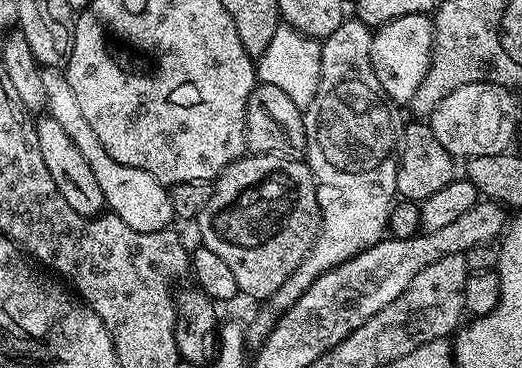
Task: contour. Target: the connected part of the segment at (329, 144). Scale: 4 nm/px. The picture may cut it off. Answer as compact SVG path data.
M351 16L344 20L337 28L337 32L333 32L328 38L322 39L321 42L321 84L317 88L317 96L313 96L313 104L309 104L305 108L303 115L303 123L305 124L305 136L307 137L307 149L305 151L305 161L311 174L315 178L315 187L317 188L317 200L319 201L319 235L315 237L313 248L309 252L309 256L305 258L297 268L297 272L293 272L293 276L289 276L289 280L285 280L285 284L281 284L281 288L277 288L277 292L266 303L267 306L255 319L252 320L251 326L246 327L246 341L248 343L259 344L266 338L268 332L272 330L275 323L279 320L279 315L284 310L290 308L301 295L306 292L313 280L331 270L335 266L339 266L345 260L349 260L353 256L357 256L361 251L367 250L370 246L376 246L378 242L383 241L389 230L391 221L391 207L397 201L397 168L399 167L399 148L403 145L403 127L405 118L399 115L400 107L393 101L390 96L381 88L381 80L377 80L377 72L373 72L373 30L372 27L366 26L359 21L358 17Z

